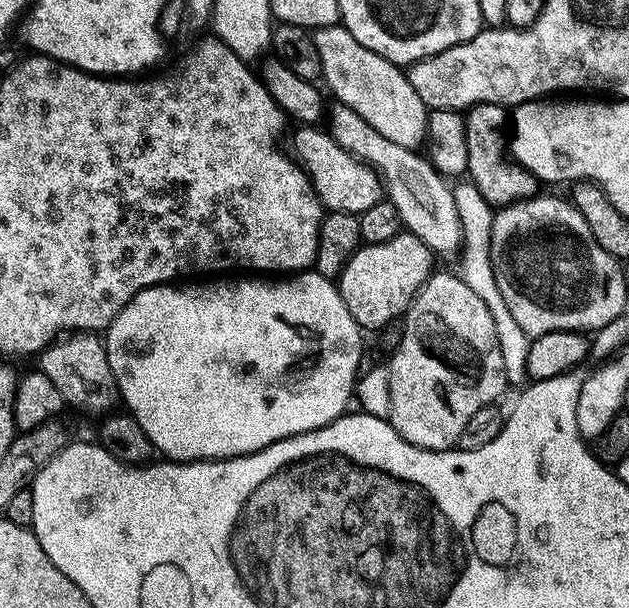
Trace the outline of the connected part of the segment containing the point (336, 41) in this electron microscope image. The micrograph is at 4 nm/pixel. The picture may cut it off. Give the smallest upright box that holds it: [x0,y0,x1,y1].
[313,25,429,149]

